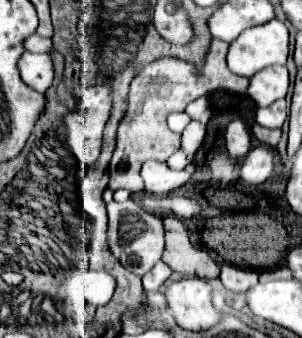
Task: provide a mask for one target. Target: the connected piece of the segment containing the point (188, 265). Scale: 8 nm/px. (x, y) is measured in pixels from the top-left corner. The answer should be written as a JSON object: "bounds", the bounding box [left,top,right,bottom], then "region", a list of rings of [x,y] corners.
{"bounds":[162,215,218,279],"region":[[[172,215],[162,217],[164,221],[164,237],[166,247],[162,253],[162,261],[168,267],[182,275],[198,275],[200,279],[218,277],[218,263],[210,257],[206,249],[196,249],[188,237],[188,229],[184,223]]]}

